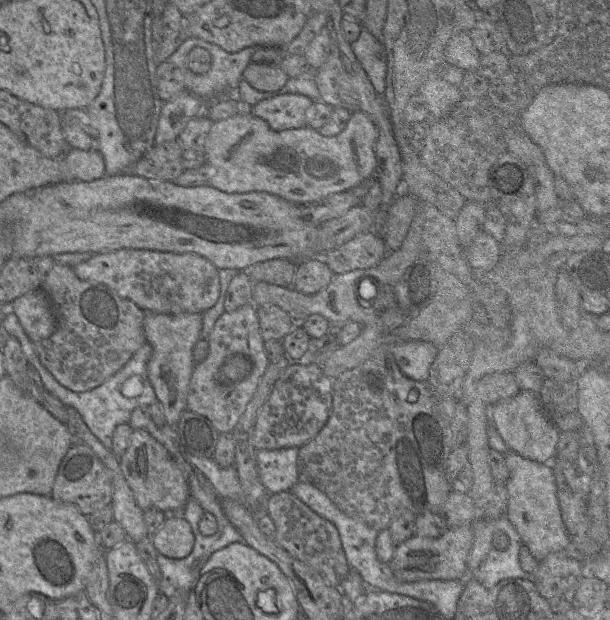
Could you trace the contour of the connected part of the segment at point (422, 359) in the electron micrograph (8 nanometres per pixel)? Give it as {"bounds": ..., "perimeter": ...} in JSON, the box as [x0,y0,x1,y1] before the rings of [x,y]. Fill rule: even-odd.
{"bounds":[392,340,438,381],"perimeter":[[[413,340],[393,345],[392,354],[405,376],[416,381],[425,381],[429,378],[438,348],[427,341]]]}

